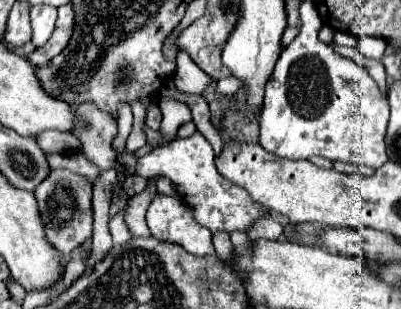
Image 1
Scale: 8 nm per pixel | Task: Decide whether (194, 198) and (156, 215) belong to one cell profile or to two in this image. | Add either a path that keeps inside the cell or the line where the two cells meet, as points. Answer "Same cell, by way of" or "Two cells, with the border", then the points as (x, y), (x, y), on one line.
Two cells, with the border (178, 196), (189, 206), (194, 221), (198, 225), (205, 226), (213, 234)

